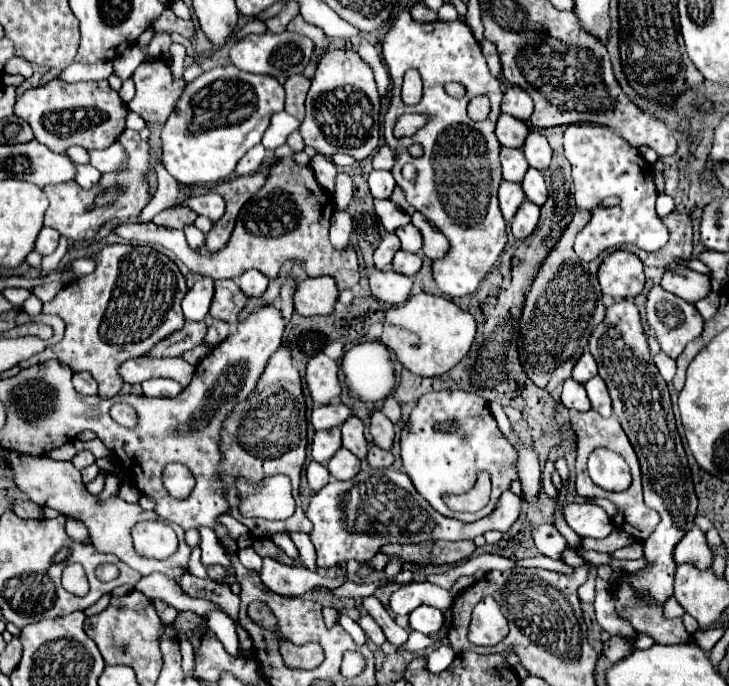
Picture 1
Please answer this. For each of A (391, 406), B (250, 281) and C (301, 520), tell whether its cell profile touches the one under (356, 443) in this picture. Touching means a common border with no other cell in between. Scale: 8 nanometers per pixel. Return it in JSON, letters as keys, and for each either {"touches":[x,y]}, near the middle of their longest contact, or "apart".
{"A":"apart","B":"apart","C":"apart"}

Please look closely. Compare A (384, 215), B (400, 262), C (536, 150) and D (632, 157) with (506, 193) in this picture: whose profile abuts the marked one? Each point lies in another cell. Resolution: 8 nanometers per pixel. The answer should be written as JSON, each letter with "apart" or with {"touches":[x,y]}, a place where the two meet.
{"A":"apart","B":"apart","C":"apart","D":"apart"}

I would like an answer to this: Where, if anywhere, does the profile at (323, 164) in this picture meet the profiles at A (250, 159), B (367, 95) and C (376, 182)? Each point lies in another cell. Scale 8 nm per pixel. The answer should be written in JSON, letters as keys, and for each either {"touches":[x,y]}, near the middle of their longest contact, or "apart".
{"A":"apart","B":{"touches":[321,154]},"C":"apart"}

